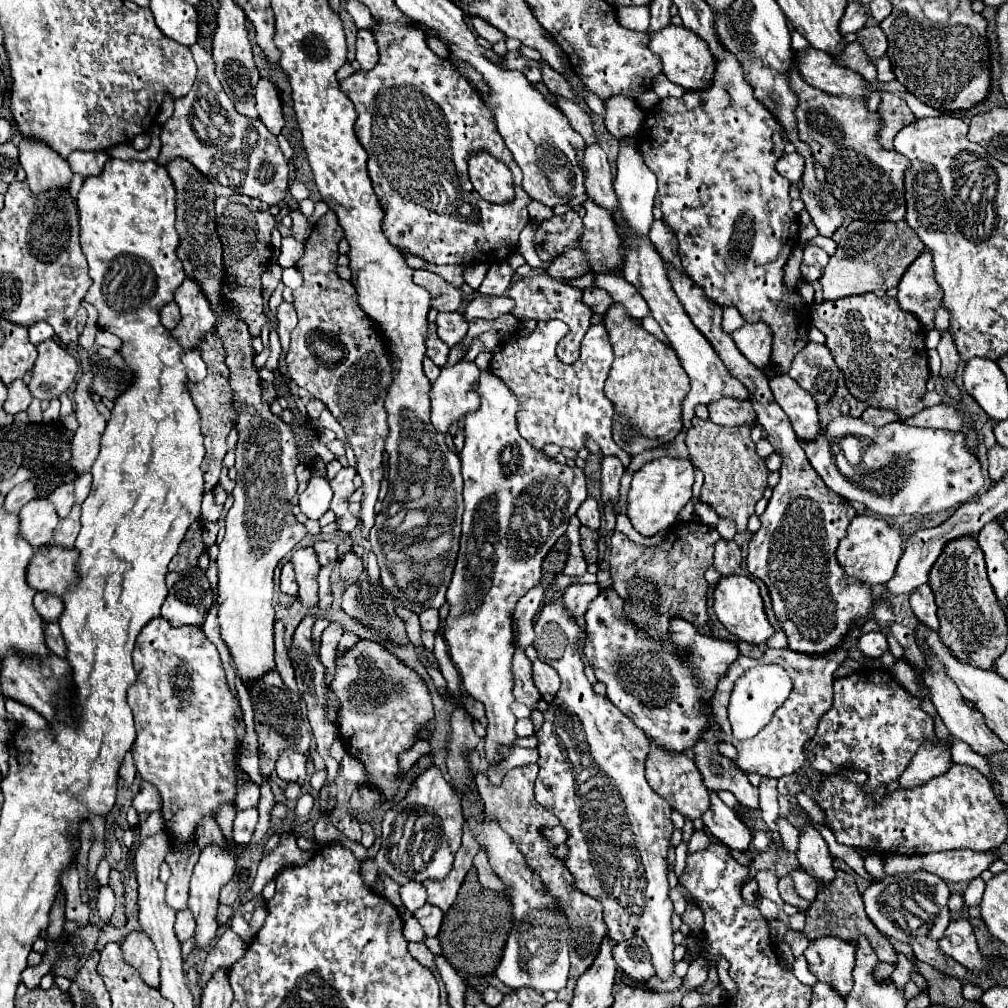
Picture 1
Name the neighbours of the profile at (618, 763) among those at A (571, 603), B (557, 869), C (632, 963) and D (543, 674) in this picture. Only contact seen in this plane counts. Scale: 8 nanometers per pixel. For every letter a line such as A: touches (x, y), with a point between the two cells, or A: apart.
A: touches (567, 608)
B: touches (587, 894)
C: touches (646, 946)
D: touches (555, 671)

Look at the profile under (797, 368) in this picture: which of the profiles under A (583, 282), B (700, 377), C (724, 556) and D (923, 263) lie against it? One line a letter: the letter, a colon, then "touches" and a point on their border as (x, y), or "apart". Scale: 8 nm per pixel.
A: apart
B: apart
C: apart
D: apart

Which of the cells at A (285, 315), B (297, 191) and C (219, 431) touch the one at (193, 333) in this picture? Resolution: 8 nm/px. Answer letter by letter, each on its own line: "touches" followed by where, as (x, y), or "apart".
A: apart
B: apart
C: touches (204, 336)

